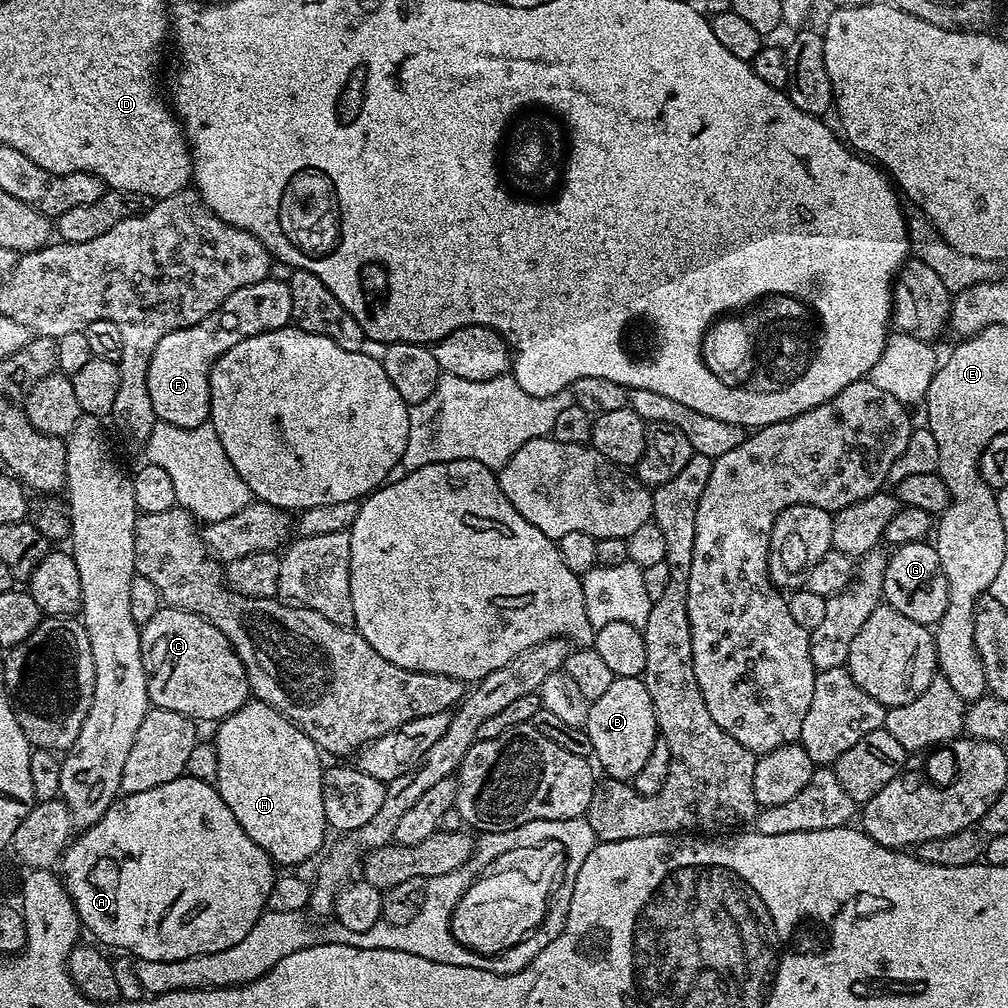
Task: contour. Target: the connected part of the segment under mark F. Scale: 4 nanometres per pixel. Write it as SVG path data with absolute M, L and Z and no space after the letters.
M269 278L262 282L254 282L254 286L242 286L238 290L234 290L234 294L230 294L230 298L226 298L226 302L222 302L222 306L218 310L206 314L206 318L202 318L202 322L194 322L194 326L186 326L182 330L173 330L171 334L166 334L166 338L162 338L162 342L158 342L158 346L154 350L154 358L150 358L150 370L146 373L146 390L150 390L150 402L154 406L157 421L179 428L197 428L209 423L212 414L210 410L210 370L214 366L214 362L218 362L218 358L222 358L222 354L226 354L226 350L230 350L230 346L238 346L238 342L250 338L254 334L266 334L270 330L286 328L291 324L292 307L290 306L290 286L287 279L275 280L275 278Z

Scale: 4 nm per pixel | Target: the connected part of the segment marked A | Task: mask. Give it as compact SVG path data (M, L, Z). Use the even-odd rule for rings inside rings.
M187 775L178 777L174 782L154 786L154 790L142 790L138 794L129 796L121 795L108 807L106 814L102 814L102 818L94 822L94 826L83 829L69 843L64 849L58 868L62 873L64 889L70 894L76 907L75 919L81 920L88 927L89 934L93 936L89 937L101 945L109 944L110 947L121 948L124 952L133 952L136 960L149 960L150 962L170 962L211 952L221 952L230 950L230 946L242 942L242 938L250 934L254 922L258 922L258 918L266 911L270 890L278 875L277 865L273 864L266 850L262 850L262 846L254 843L250 834L242 830L242 826L238 826L238 818L230 814L230 806L226 806L226 802L220 797L215 787Z

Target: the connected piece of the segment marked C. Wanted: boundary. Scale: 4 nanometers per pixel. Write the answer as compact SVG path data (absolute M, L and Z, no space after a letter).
M161 606L158 614L154 614L154 618L150 618L150 622L146 622L140 629L140 649L142 666L146 670L148 703L153 708L174 710L193 722L219 722L234 714L250 699L248 675L226 634L222 634L218 626L206 622L206 618L198 614L190 614L181 608Z

